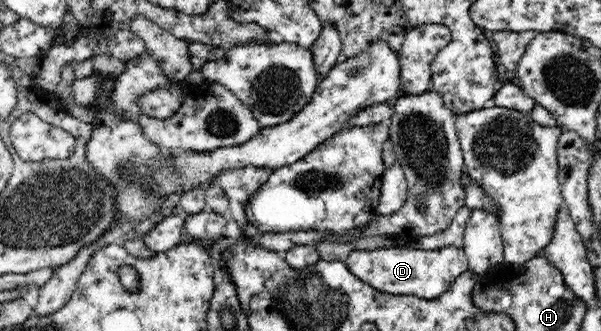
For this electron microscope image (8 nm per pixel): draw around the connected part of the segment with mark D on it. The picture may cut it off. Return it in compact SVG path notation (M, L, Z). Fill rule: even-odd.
M409 244L382 247L377 250L354 250L347 260L348 268L360 280L380 292L412 295L426 300L439 297L463 272L469 270L466 254L458 246L444 246L437 250L417 250Z

